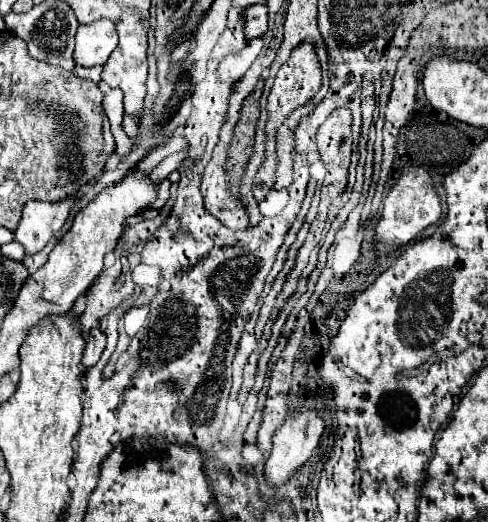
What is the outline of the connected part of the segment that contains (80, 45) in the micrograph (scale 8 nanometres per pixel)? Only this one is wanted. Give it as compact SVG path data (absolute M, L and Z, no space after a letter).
M97 20L87 26L79 26L75 44L75 62L79 66L105 64L117 46L117 32L111 20Z

